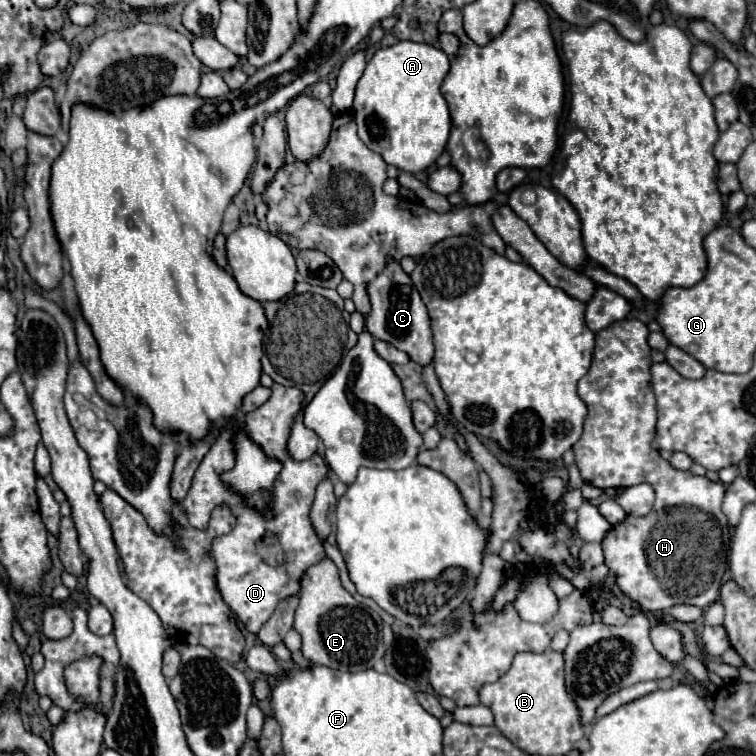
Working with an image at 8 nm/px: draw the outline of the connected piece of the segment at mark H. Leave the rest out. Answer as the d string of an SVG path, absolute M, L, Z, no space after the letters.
M626 318L600 332L596 332L596 350L588 374L578 382L578 394L588 406L584 420L584 432L574 444L576 466L584 482L602 490L634 486L636 482L648 482L656 492L654 510L648 518L626 518L612 526L602 540L604 564L616 576L620 590L640 604L646 612L668 610L676 604L692 604L706 608L718 600L722 576L728 568L730 526L722 512L722 500L726 488L722 482L710 482L706 476L694 476L688 470L676 470L668 460L652 448L656 426L656 398L650 386L650 346L648 328L636 318Z

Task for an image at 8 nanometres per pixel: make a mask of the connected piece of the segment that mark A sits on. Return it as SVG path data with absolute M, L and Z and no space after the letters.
M412 40L398 42L388 48L378 48L372 56L372 60L366 64L366 70L362 78L356 84L356 96L354 96L354 118L358 124L358 136L360 140L374 152L378 152L384 162L406 170L406 172L422 172L428 166L432 166L438 156L444 152L448 134L450 134L450 112L448 104L444 102L444 96L440 92L442 80L450 68L448 56L432 46L432 44L420 44Z

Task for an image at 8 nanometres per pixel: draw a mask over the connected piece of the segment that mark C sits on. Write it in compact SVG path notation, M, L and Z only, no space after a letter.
M398 262L388 264L370 284L368 294L372 302L372 312L366 318L366 330L394 348L406 352L412 362L418 366L428 366L434 360L434 344L432 344L432 330L430 330L430 318L426 312L426 306L412 284L410 276L402 272Z

